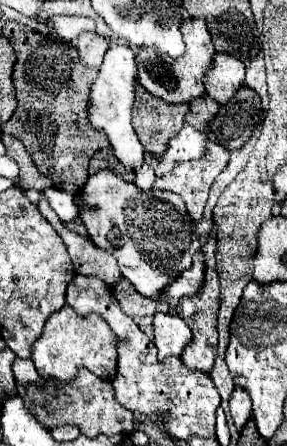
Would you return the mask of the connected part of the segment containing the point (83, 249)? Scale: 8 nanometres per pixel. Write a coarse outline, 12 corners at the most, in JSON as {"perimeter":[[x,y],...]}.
{"perimeter":[[40,192],[38,210],[64,238],[76,272],[112,288],[120,278],[112,254],[76,234]]}

